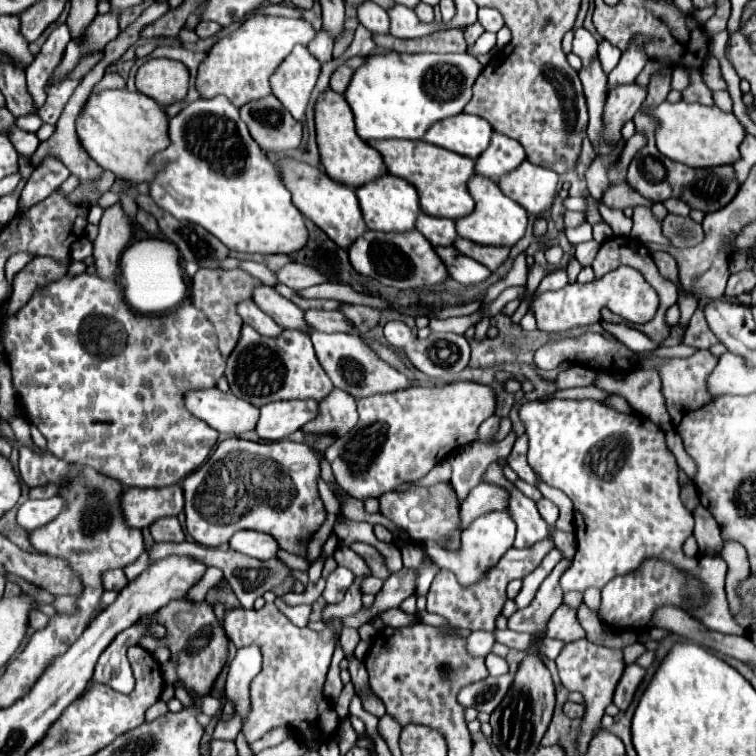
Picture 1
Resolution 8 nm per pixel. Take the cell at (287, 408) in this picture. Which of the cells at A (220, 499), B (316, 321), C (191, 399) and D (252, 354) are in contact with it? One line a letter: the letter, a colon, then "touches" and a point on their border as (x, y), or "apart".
A: touches (277, 440)
B: apart
C: touches (258, 418)
D: touches (288, 399)

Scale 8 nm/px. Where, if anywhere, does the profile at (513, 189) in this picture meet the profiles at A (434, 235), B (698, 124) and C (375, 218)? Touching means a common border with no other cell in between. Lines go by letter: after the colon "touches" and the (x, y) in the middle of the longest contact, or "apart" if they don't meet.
A: apart
B: apart
C: apart

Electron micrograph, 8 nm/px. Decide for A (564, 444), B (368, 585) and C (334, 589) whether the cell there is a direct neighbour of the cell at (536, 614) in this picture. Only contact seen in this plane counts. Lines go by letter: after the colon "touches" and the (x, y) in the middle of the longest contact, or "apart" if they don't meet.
A: touches (561, 575)
B: apart
C: apart

